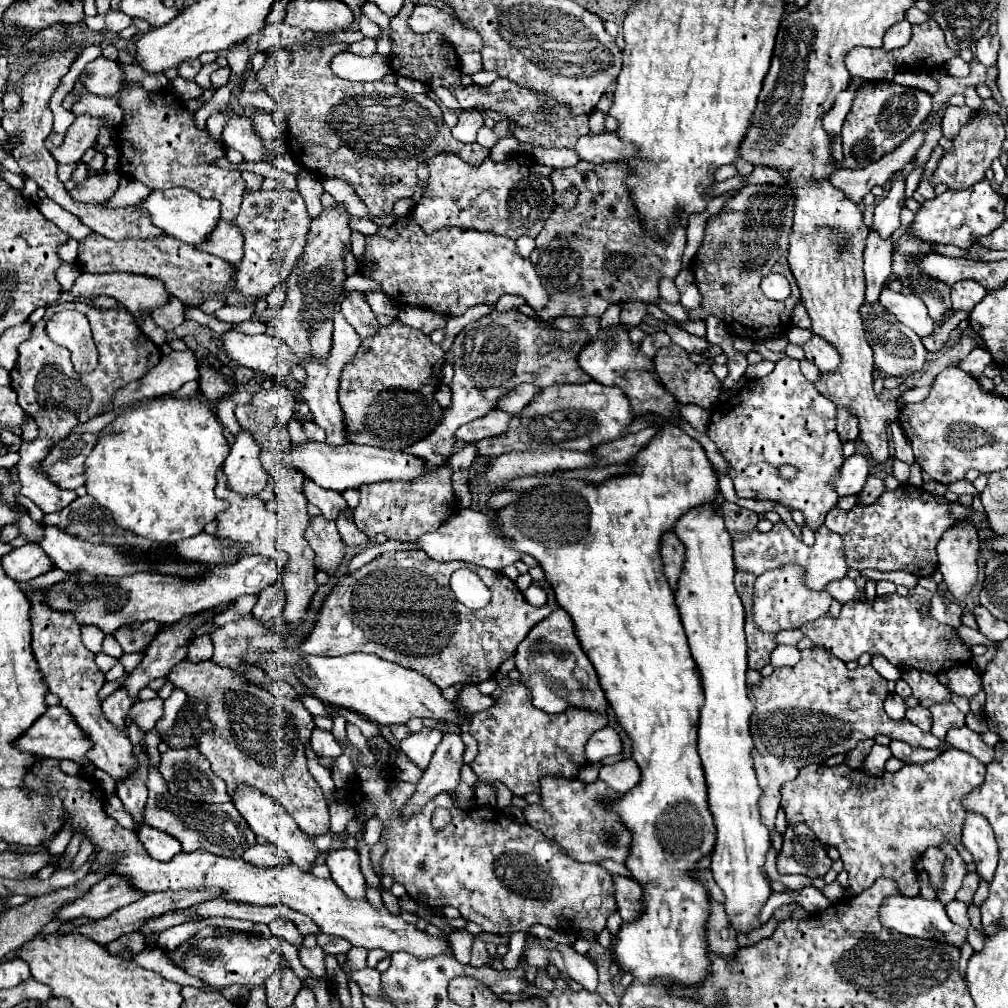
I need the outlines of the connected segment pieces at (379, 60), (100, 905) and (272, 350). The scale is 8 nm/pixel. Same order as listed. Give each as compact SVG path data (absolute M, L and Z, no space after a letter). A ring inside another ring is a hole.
M342 52L338 56L332 58L332 70L346 80L382 80L386 74L392 72L388 58L382 54L374 54L374 56L356 56L352 52Z
M106 876L104 880L94 884L84 896L64 904L54 914L54 918L60 922L68 922L80 916L98 920L98 918L106 918L110 912L122 906L132 904L138 898L140 898L140 892L132 892L132 888L124 884L124 880L120 880L118 876Z
M232 326L232 330L220 334L220 342L228 356L238 364L272 376L284 378L290 374L290 366L296 364L296 360L288 356L288 346L270 334L246 336Z

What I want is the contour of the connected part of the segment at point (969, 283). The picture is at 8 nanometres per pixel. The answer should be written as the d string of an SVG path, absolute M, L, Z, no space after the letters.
M960 280L952 286L952 308L972 312L972 308L986 296L986 288L982 288L974 280Z

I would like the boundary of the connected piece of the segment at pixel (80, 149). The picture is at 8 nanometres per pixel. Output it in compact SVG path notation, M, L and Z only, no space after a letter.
M90 114L76 116L72 126L64 134L62 146L54 148L52 154L58 164L74 164L82 158L82 154L92 148L98 140L100 128L106 126L106 118L96 118Z

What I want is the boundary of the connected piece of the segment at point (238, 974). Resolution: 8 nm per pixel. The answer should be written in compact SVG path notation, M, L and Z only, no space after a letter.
M236 934L232 938L204 938L198 946L190 952L184 962L184 968L190 976L200 978L204 984L216 986L218 990L240 984L250 990L260 988L266 980L278 970L280 964L280 940L276 936L262 938L256 934Z

